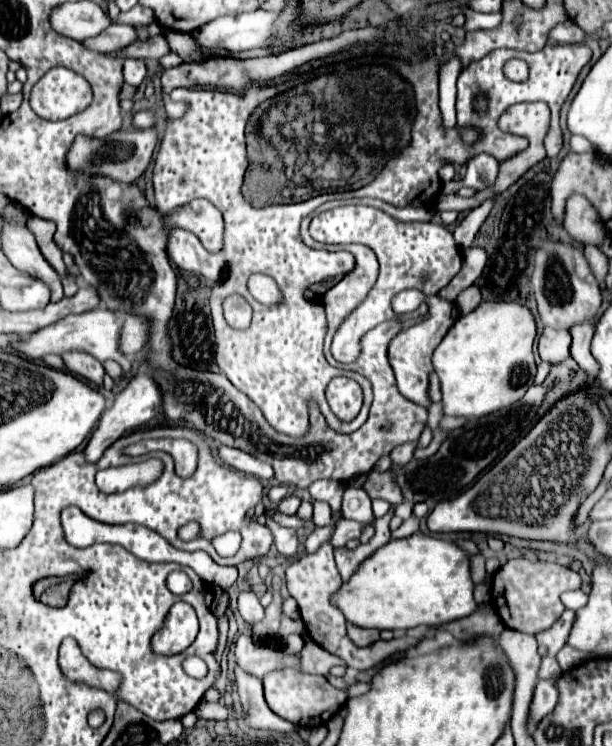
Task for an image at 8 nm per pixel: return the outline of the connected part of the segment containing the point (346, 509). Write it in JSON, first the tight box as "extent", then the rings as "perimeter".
{"extent":[342,487,374,523],"perimeter":[[[346,487],[344,495],[342,495],[342,515],[346,519],[370,523],[374,519],[374,515],[372,515],[372,505],[370,505],[368,493],[364,489]]]}

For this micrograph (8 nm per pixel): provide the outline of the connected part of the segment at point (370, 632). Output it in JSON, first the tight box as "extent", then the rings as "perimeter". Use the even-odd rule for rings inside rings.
{"extent":[348,623,380,645],"perimeter":[[[348,623],[348,637],[356,645],[370,645],[380,637],[380,631],[378,629],[362,629],[362,627],[356,627],[354,623]]]}

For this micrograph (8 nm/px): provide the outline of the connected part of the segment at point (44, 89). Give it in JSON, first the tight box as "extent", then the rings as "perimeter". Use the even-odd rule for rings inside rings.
{"extent":[32,67,92,121],"perimeter":[[[66,67],[50,69],[32,89],[32,109],[52,121],[72,117],[86,109],[92,101],[92,89],[88,81]]]}

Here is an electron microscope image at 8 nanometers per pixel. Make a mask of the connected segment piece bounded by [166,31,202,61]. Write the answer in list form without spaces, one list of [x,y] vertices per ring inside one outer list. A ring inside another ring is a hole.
[[[168,31],[166,37],[168,37],[168,41],[170,41],[170,49],[176,51],[178,55],[182,55],[184,61],[202,59],[200,53],[194,49],[194,41],[192,41],[190,35],[186,35],[186,33],[176,33],[176,31]]]

